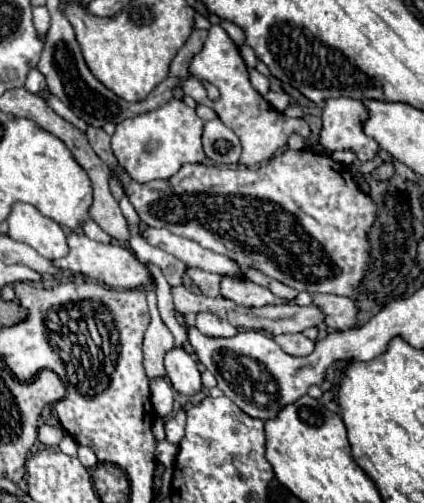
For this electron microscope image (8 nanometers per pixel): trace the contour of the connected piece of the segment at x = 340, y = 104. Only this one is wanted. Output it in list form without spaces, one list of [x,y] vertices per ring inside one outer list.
[[[339,97],[327,99],[323,109],[323,127],[319,133],[319,145],[327,151],[353,151],[361,161],[369,161],[377,155],[377,141],[363,133],[363,121],[367,109],[361,101]]]

